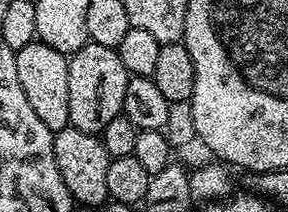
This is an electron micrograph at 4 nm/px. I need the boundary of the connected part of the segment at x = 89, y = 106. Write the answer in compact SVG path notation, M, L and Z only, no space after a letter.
M87 42L83 49L68 56L69 68L67 69L67 105L71 109L69 114L69 126L75 129L83 129L83 133L100 135L103 129L107 129L108 123L123 112L123 97L127 94L127 81L131 78L129 71L119 61L119 53L115 47L99 45Z

